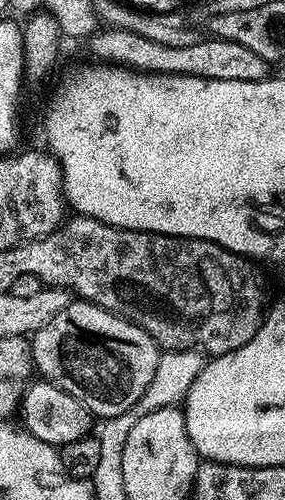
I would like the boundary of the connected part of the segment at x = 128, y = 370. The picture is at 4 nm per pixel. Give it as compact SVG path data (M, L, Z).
M86 301L68 302L61 313L57 313L40 331L30 336L31 361L36 372L39 371L46 382L57 385L65 393L77 397L92 416L108 419L117 417L133 405L145 393L149 381L153 381L153 372L157 369L157 361L161 354L161 348L141 329L136 323L130 323L128 319L122 319L114 315L112 311L106 311L95 303Z

